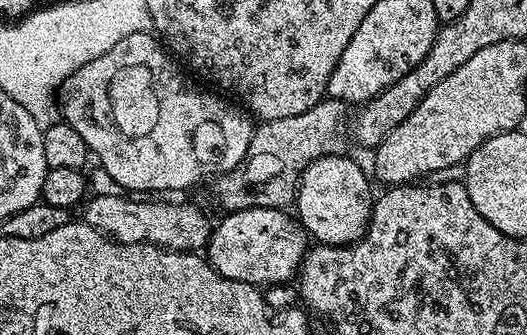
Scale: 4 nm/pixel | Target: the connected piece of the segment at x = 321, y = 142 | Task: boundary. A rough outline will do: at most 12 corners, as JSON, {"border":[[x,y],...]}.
{"border":[[346,103],[258,122],[212,180],[221,209],[288,208],[301,175],[350,150]]}

